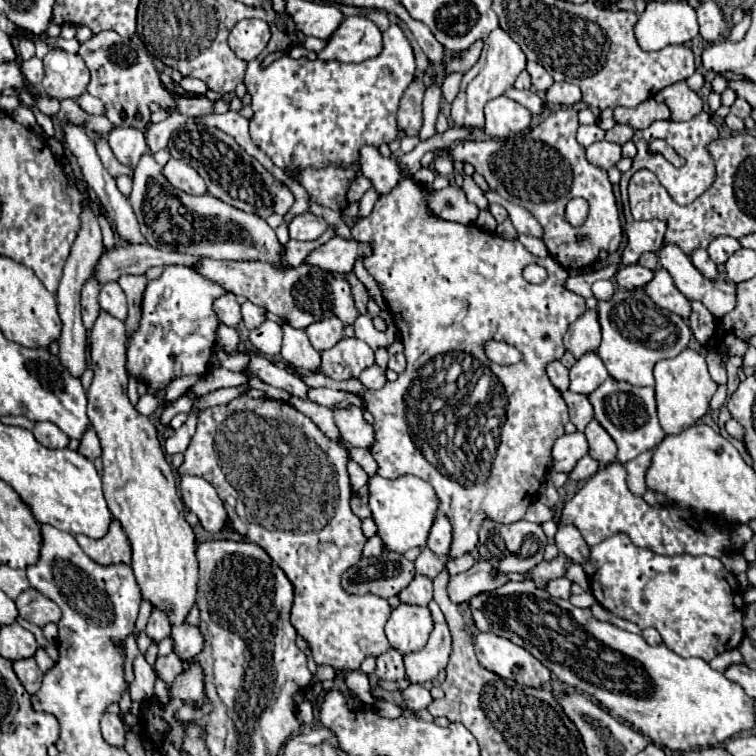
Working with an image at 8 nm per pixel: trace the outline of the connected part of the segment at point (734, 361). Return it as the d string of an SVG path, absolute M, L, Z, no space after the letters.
M730 357L728 361L726 361L726 369L728 369L728 395L730 397L734 391L736 391L736 387L738 387L738 369L740 369L740 365L742 365L742 357Z

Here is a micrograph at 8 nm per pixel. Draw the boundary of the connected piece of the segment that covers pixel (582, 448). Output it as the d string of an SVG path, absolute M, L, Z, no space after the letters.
M576 431L572 435L562 435L552 447L552 471L570 473L580 457L588 455L588 443L584 433Z

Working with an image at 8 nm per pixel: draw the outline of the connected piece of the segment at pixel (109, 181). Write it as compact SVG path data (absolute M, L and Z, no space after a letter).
M58 119L58 125L60 125L60 129L64 131L64 147L74 155L74 159L76 159L76 163L78 163L78 167L80 167L80 173L82 173L82 179L86 181L86 185L96 191L104 215L106 215L108 219L112 219L112 229L114 229L114 233L116 233L120 239L124 239L126 243L130 243L130 245L144 245L146 241L144 241L144 235L140 233L140 225L138 225L138 221L136 221L134 209L132 209L128 197L124 197L124 195L118 191L114 177L104 169L100 157L96 155L94 141L86 135L86 131L84 131L82 127L78 127L78 125L74 125L74 123L60 121L60 119Z

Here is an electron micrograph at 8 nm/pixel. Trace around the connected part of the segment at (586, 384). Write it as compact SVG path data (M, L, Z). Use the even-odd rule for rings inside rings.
M590 351L570 369L570 391L590 395L604 379L608 379L608 369L604 369L598 353Z

